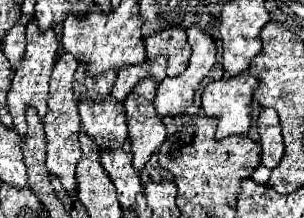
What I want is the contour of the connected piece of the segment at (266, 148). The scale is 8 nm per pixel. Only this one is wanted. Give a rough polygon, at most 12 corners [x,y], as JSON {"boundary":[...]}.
{"boundary":[[276,110],[258,116],[262,164],[276,168],[284,154],[284,140]]}

